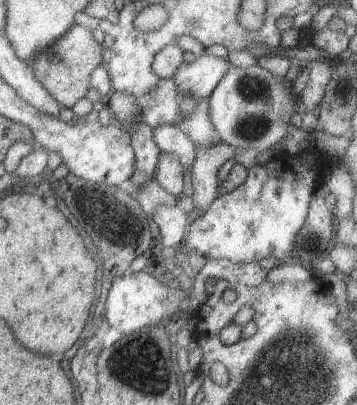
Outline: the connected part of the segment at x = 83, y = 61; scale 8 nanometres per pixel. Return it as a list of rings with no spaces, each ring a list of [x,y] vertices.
[[[74,24],[60,39],[45,47],[31,63],[35,76],[62,106],[73,108],[88,91],[90,71],[102,62],[102,44],[94,40],[86,26]]]

